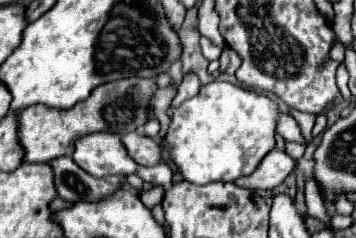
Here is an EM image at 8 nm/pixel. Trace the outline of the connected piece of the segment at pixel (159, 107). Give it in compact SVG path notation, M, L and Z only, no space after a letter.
M171 87L171 89L159 89L159 91L155 93L155 99L153 99L153 113L155 113L155 117L161 121L161 128L158 133L160 145L162 145L162 140L166 136L169 128L167 109L169 109L169 103L171 103L171 99L175 97L175 93L177 93L175 87Z

